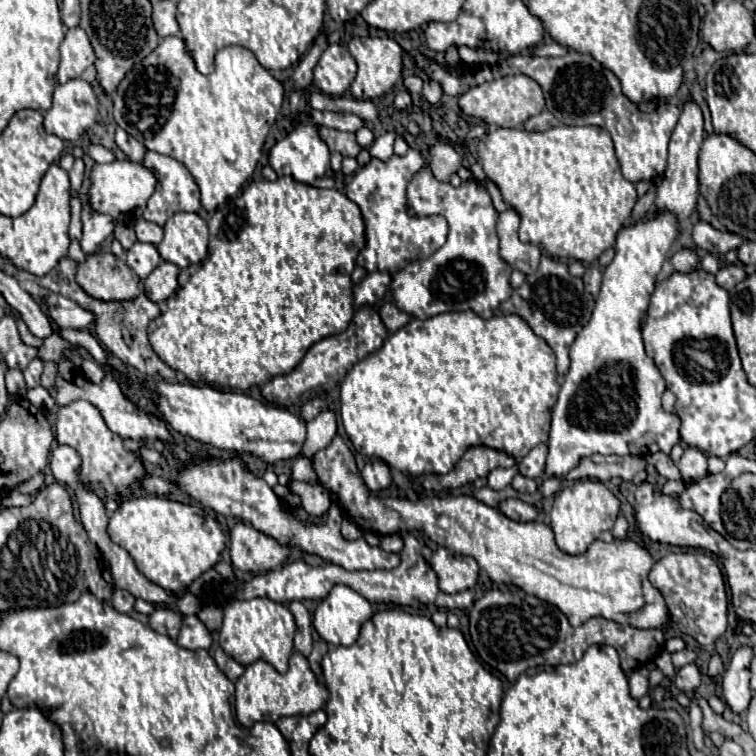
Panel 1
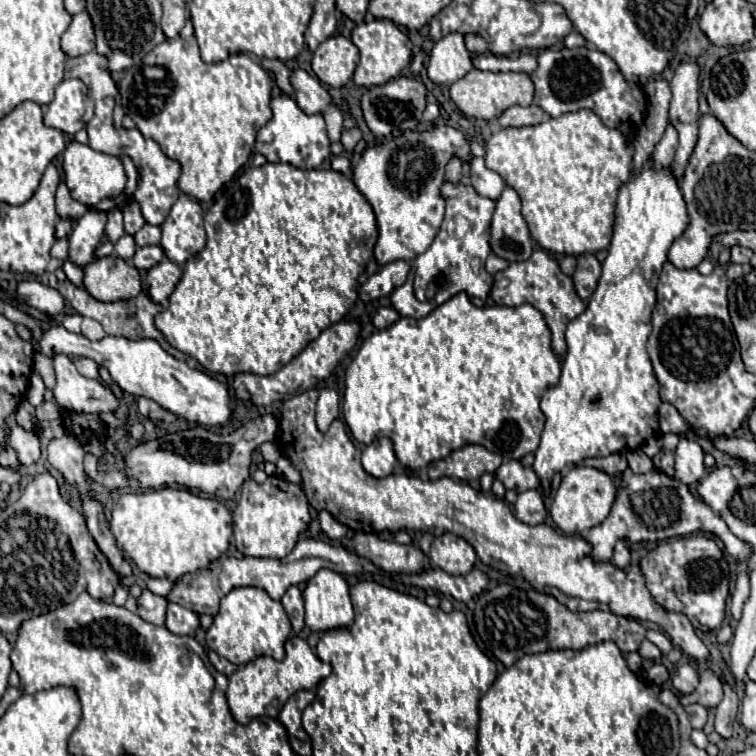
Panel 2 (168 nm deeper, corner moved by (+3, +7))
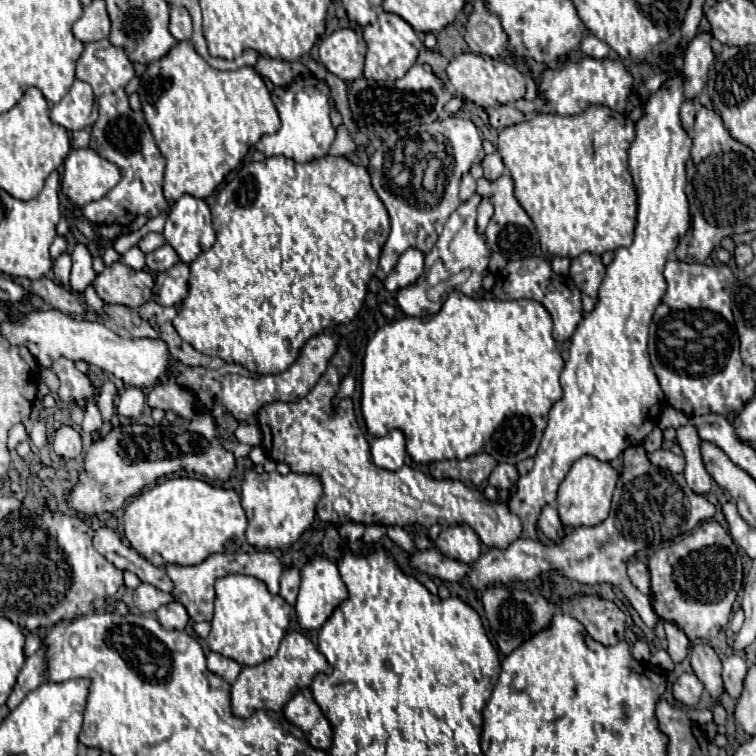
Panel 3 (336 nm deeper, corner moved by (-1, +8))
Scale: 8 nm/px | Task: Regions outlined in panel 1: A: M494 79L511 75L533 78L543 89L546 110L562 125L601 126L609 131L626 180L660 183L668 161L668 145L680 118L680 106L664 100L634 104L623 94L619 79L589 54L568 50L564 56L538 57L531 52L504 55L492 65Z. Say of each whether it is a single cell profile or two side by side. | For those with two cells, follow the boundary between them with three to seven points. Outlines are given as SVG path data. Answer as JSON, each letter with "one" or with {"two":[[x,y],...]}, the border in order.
{"A":"one"}

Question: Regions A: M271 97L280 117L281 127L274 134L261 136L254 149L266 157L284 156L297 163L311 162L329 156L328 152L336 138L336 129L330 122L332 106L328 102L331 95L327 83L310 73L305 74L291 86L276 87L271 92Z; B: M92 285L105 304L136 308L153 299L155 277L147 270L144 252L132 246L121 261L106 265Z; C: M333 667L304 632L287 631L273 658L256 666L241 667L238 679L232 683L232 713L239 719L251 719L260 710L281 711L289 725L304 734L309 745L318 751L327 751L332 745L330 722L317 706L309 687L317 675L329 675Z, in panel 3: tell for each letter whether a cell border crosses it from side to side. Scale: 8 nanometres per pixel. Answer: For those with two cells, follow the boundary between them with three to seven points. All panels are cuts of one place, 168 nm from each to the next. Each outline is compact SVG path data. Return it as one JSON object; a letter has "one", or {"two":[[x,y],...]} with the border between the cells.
{"A":"one","B":{"two":[[121,262],[133,269],[146,270]]},"C":{"two":[[308,688],[301,688],[283,706],[282,711]]}}

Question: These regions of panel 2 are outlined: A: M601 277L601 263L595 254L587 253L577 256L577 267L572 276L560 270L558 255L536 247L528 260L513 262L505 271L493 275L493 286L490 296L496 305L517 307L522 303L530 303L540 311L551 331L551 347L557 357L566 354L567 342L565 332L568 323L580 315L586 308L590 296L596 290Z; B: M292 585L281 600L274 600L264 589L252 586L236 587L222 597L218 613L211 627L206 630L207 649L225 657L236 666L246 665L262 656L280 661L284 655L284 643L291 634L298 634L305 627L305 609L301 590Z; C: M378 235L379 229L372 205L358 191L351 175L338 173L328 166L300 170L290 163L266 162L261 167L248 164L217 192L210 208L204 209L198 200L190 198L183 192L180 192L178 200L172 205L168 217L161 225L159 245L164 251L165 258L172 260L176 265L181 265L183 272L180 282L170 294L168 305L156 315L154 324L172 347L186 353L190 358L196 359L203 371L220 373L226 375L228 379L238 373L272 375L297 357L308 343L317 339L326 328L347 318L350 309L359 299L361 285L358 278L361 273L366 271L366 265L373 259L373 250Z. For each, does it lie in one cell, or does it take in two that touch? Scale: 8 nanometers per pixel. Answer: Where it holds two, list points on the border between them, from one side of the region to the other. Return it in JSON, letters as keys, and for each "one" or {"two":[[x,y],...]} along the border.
{"A":{"two":[[571,276],[570,278],[577,294],[585,303]]},"B":{"two":[[281,600],[283,611],[293,633]]},"C":{"two":[[206,209],[203,219],[206,234],[205,244],[182,267]]}}

